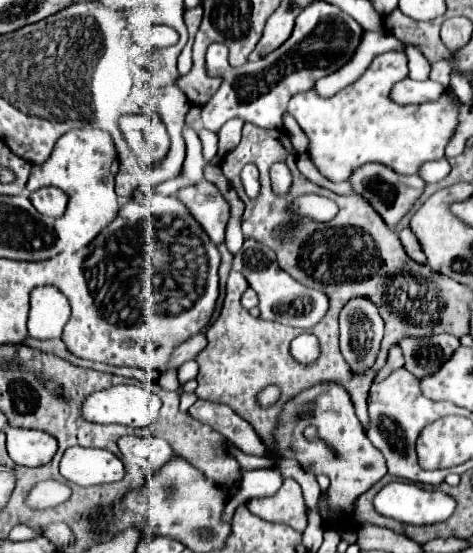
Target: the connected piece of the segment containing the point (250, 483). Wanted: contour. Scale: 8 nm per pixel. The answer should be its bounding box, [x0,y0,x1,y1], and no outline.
[222,468,282,522]

